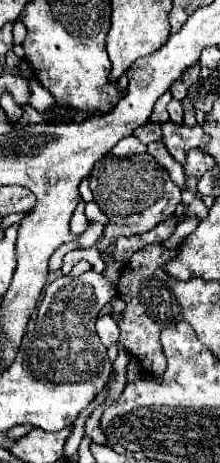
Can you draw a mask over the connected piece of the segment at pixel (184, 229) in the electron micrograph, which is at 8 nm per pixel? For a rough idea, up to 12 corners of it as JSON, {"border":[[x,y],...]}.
{"border":[[184,217],[178,223],[170,239],[164,241],[166,247],[174,247],[180,239],[186,239],[194,231],[200,219]]}

